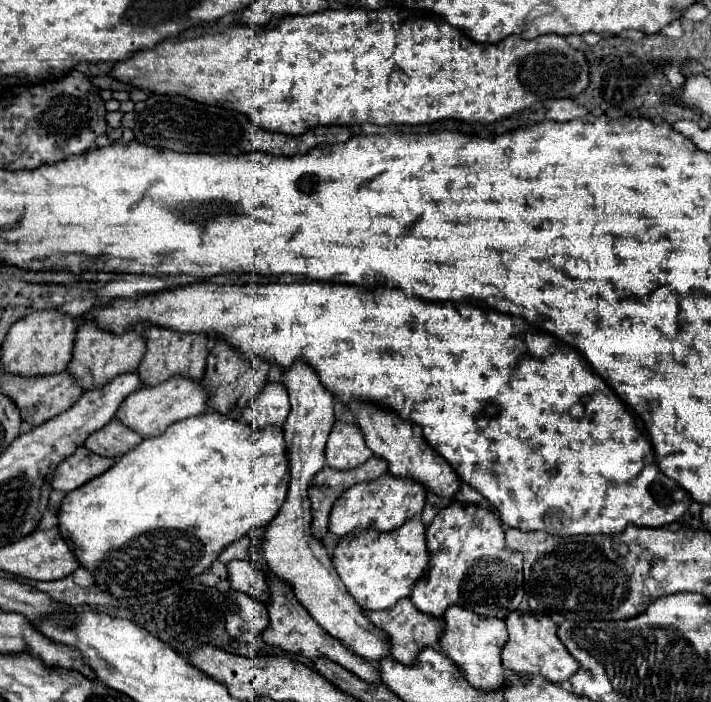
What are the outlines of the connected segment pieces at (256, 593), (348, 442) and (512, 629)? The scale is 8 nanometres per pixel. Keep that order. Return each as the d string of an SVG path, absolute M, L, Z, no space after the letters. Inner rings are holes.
M230 561L228 581L234 591L248 593L260 601L266 599L266 577L262 577L262 569L250 561Z
M346 421L334 423L324 453L326 453L326 463L332 469L354 469L374 455L364 443L362 429L356 423L346 423Z
M510 611L506 615L508 641L502 649L502 663L506 669L518 675L542 675L552 683L566 683L568 677L578 669L578 661L566 651L562 641L556 635L556 625L550 617L538 617L530 613Z

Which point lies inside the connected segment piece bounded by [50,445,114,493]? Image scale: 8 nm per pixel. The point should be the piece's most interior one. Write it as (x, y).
(82, 466)

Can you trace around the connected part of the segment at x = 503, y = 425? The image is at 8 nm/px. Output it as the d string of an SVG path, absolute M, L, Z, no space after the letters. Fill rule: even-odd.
M194 283L186 287L178 287L172 291L160 291L154 295L138 297L138 299L116 299L112 305L90 309L84 317L94 317L98 327L108 331L122 333L126 327L134 327L138 321L156 323L160 327L170 327L174 331L198 331L208 333L216 331L222 339L232 343L234 347L242 349L256 361L278 363L280 367L288 367L296 359L306 359L310 367L318 373L320 381L332 391L342 403L352 399L368 399L380 405L388 405L394 409L402 419L418 423L424 431L426 441L452 465L452 469L460 475L464 483L474 487L482 493L500 513L500 519L508 527L516 527L520 531L546 531L550 535L616 535L622 533L628 523L636 527L664 527L674 523L678 517L686 513L692 499L688 491L684 491L674 479L668 479L656 465L652 445L648 439L636 429L636 421L632 413L626 409L622 399L610 389L610 385L594 373L590 363L580 355L578 349L560 343L550 333L534 327L534 341L532 341L532 325L526 319L504 315L498 311L484 313L484 309L462 303L462 301L424 301L420 297L406 297L400 289L390 287L362 287L362 285L346 285L346 283L244 283L214 285L214 283ZM574 405L584 407L584 417L574 419L570 409Z

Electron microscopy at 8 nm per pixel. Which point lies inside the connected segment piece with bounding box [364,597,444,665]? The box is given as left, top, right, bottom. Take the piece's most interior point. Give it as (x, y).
(408, 630)

